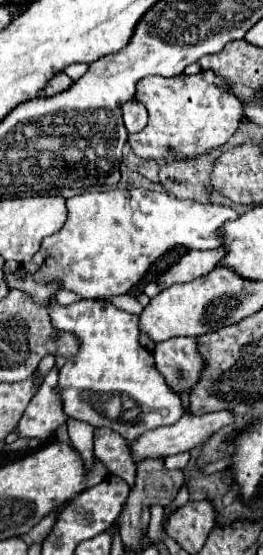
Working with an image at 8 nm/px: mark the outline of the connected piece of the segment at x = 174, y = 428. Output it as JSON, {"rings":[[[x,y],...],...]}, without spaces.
{"rings":[[[219,411],[219,413],[209,413],[209,415],[197,415],[197,417],[185,413],[175,425],[159,427],[157,431],[153,431],[149,435],[141,435],[141,439],[129,443],[129,449],[131,449],[131,455],[135,461],[139,461],[143,457],[169,457],[175,453],[183,453],[183,451],[191,451],[195,447],[201,447],[203,441],[207,441],[221,427],[227,427],[233,423],[235,423],[235,415],[231,411]]]}

